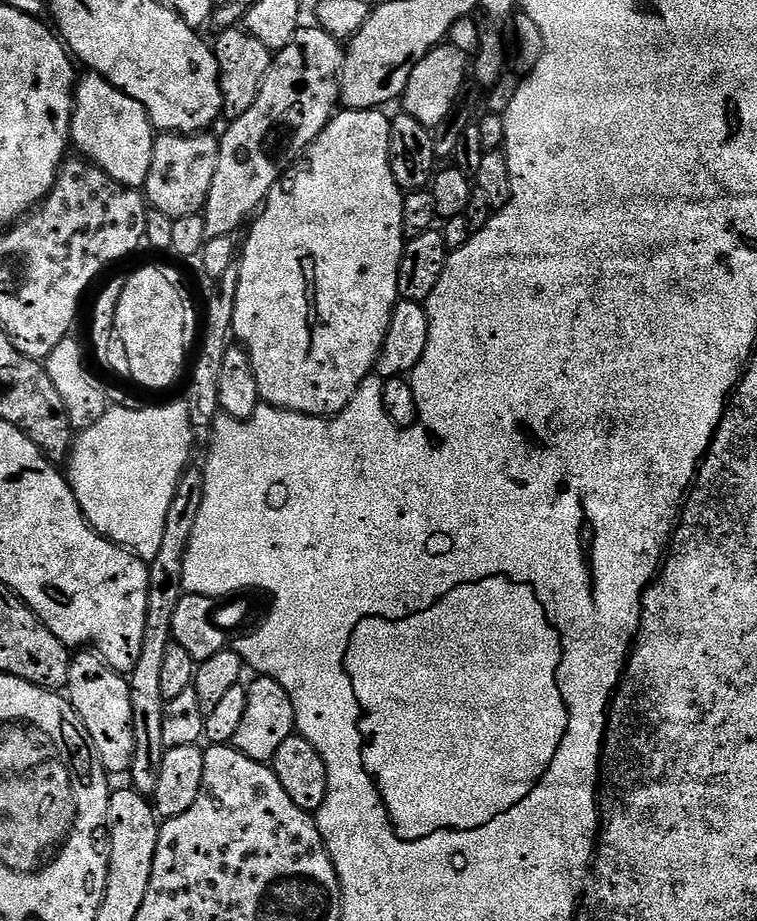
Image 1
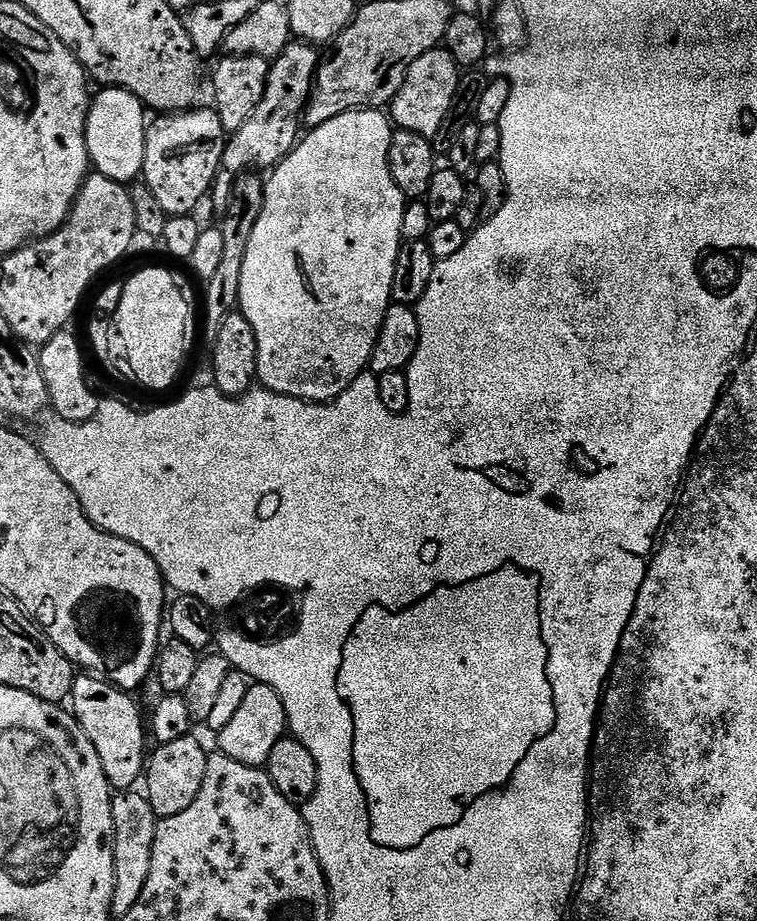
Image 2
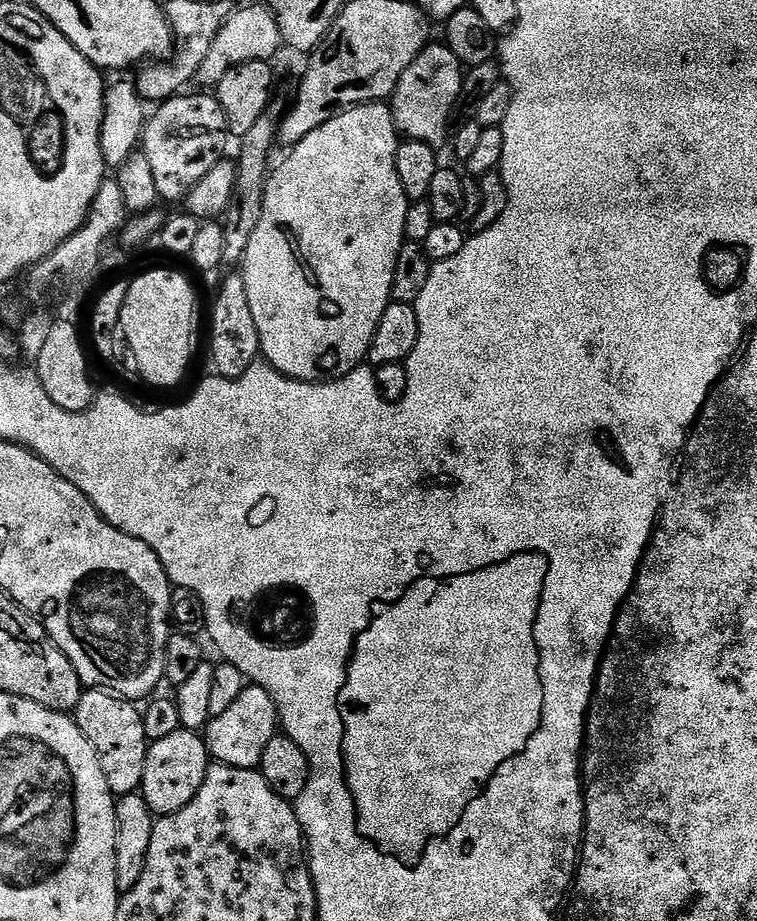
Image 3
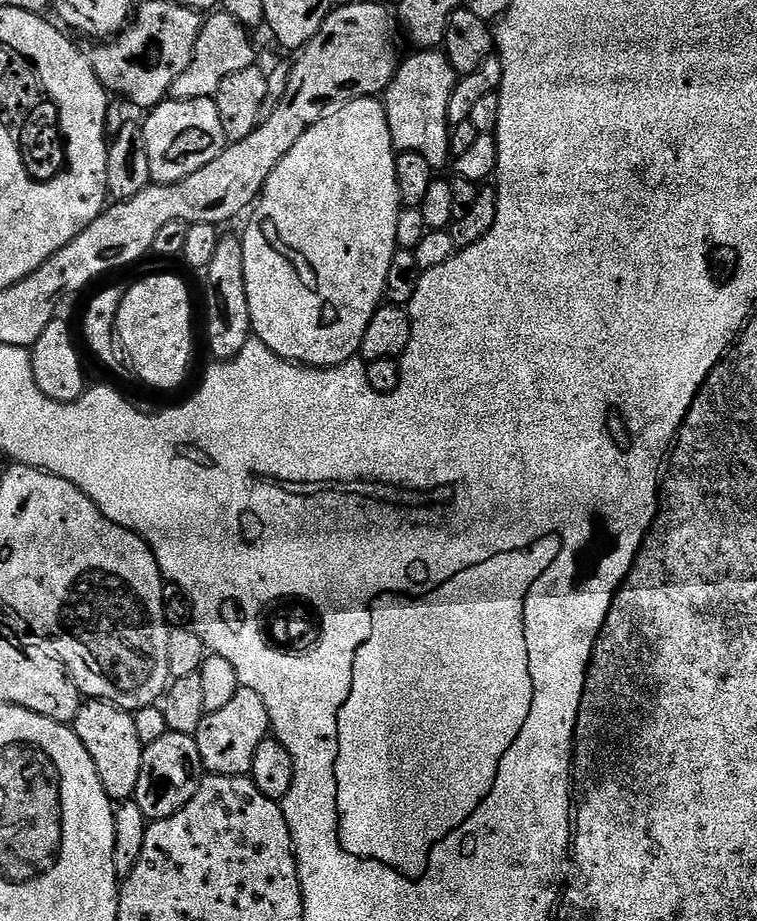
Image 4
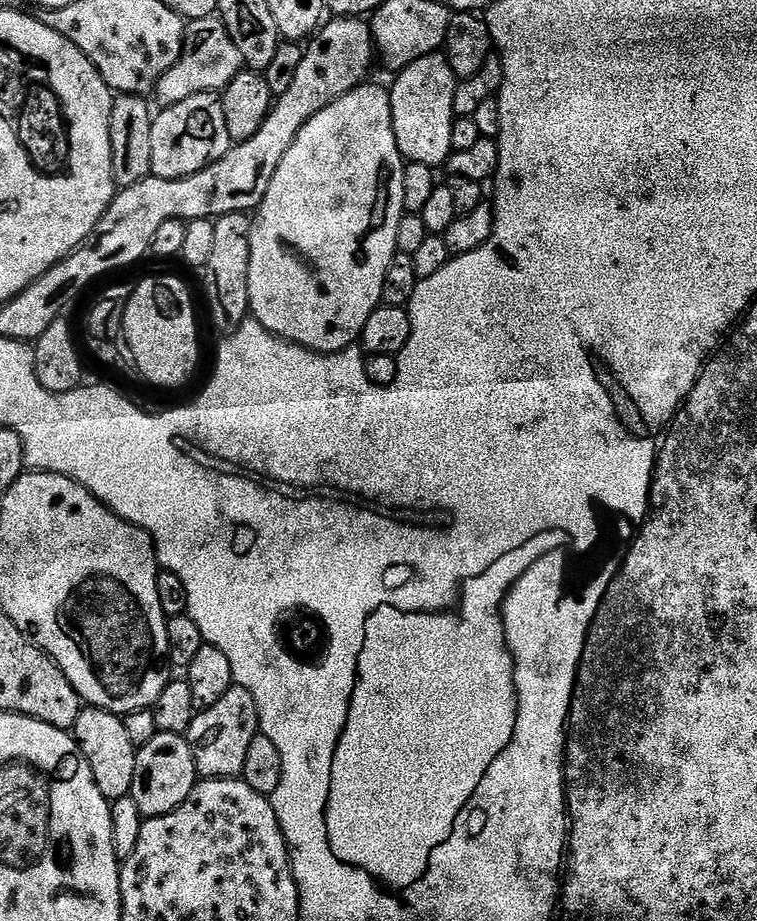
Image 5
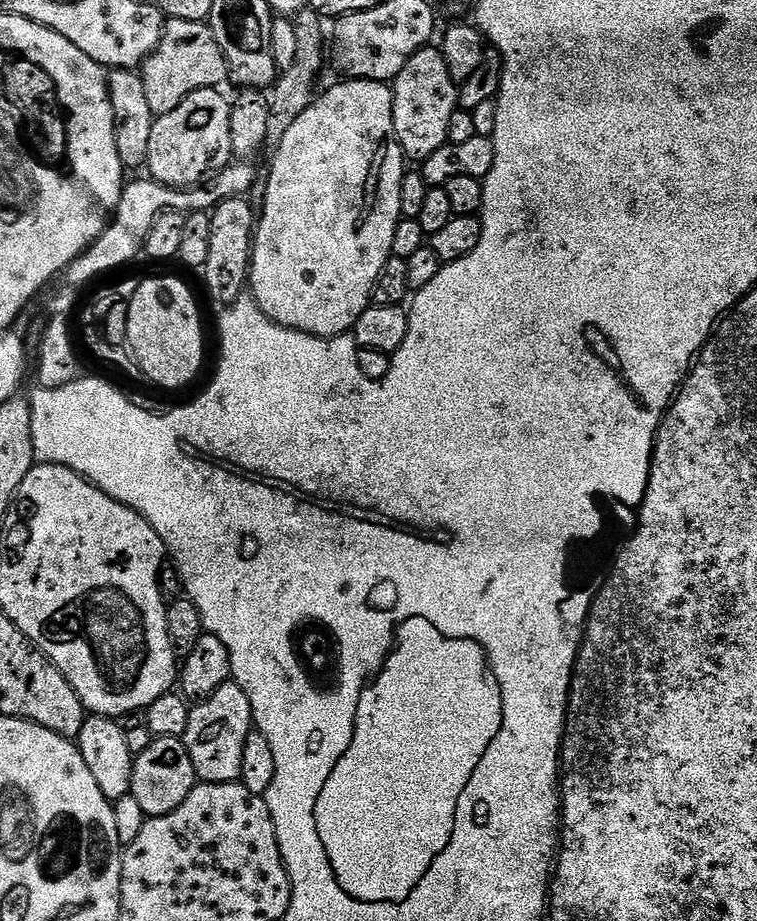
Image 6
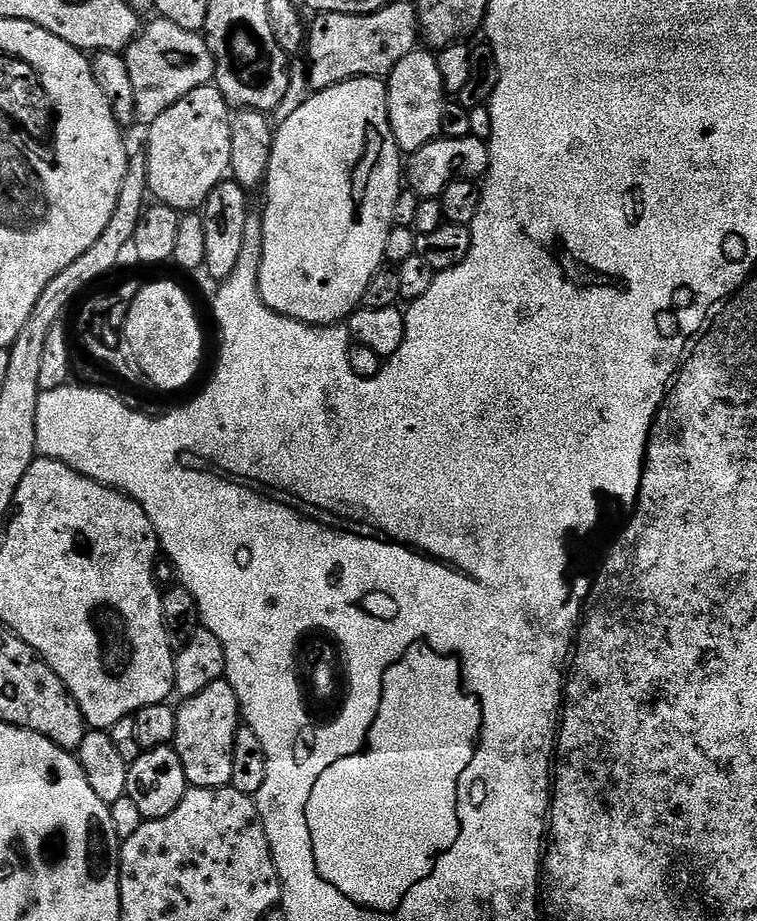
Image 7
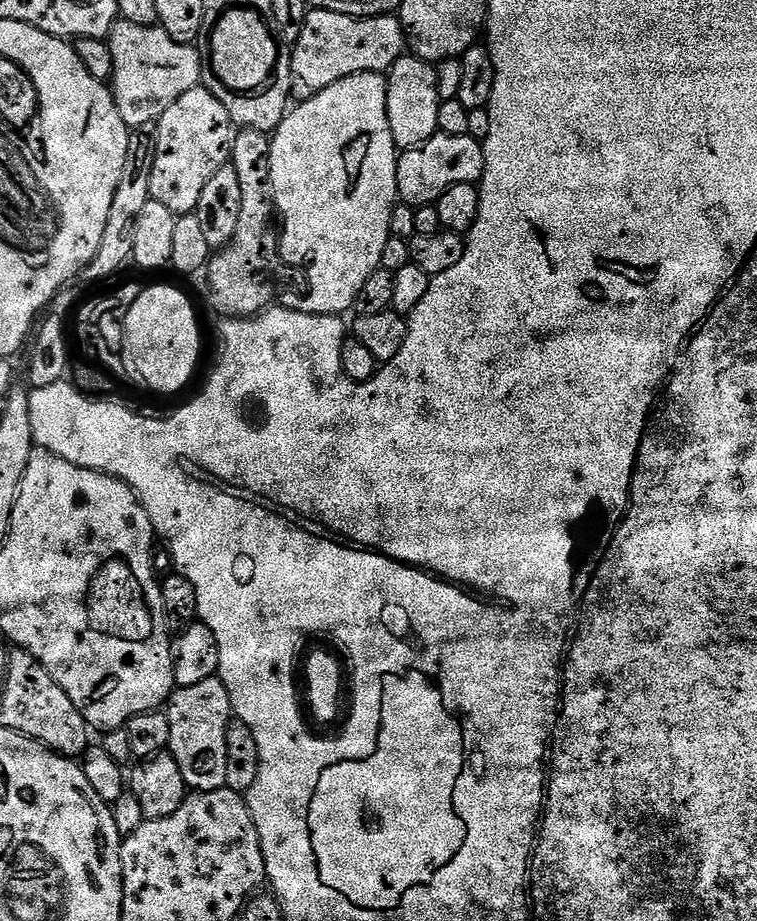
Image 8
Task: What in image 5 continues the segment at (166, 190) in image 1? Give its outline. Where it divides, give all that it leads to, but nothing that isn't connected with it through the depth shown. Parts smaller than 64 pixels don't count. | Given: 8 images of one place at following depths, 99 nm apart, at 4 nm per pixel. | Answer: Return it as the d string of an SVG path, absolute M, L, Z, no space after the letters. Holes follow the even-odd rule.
M214 92L194 94L182 102L163 109L153 119L150 134L152 175L177 180L213 164L234 147L230 130L226 130L226 114L221 97Z

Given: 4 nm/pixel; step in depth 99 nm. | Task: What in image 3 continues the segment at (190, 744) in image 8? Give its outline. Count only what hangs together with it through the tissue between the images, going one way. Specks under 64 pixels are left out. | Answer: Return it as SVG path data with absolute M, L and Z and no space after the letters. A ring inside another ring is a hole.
M255 686L244 687L242 694L238 694L238 699L225 712L209 720L202 735L208 755L215 763L231 768L259 769L262 750L266 750L270 738L278 735L278 717L270 694Z

